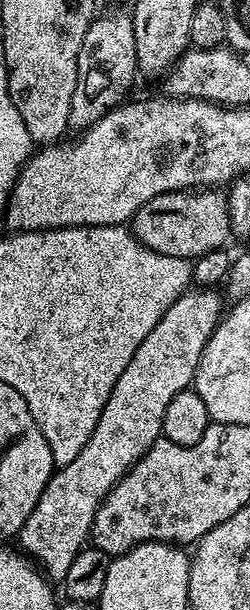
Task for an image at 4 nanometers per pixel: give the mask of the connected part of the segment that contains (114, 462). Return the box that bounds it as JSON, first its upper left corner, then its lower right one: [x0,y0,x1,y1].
[16,288,224,580]

